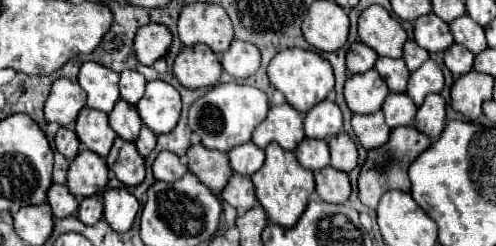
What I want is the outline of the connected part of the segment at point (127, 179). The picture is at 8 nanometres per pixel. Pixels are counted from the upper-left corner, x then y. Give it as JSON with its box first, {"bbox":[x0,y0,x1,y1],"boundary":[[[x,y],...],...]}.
{"bbox":[107,138,145,186],"boundary":[[[117,138],[107,156],[107,166],[125,186],[139,186],[145,180],[145,162],[137,152],[135,142]]]}

